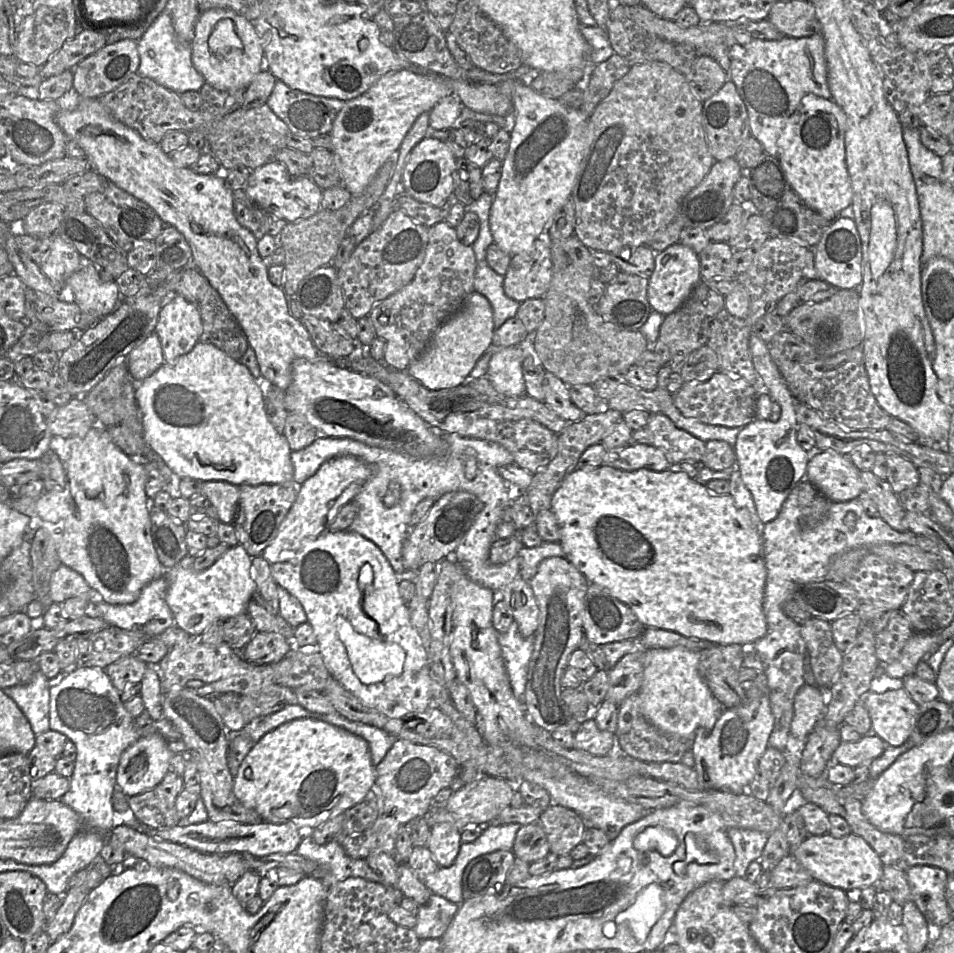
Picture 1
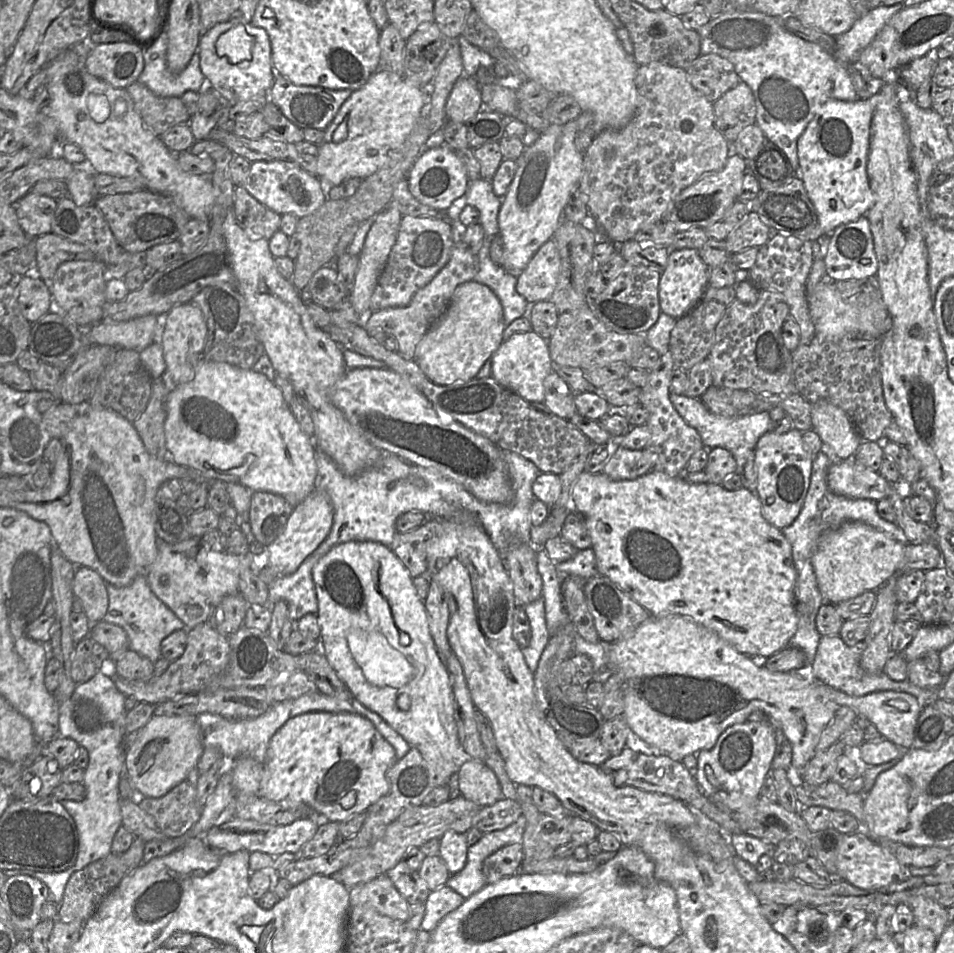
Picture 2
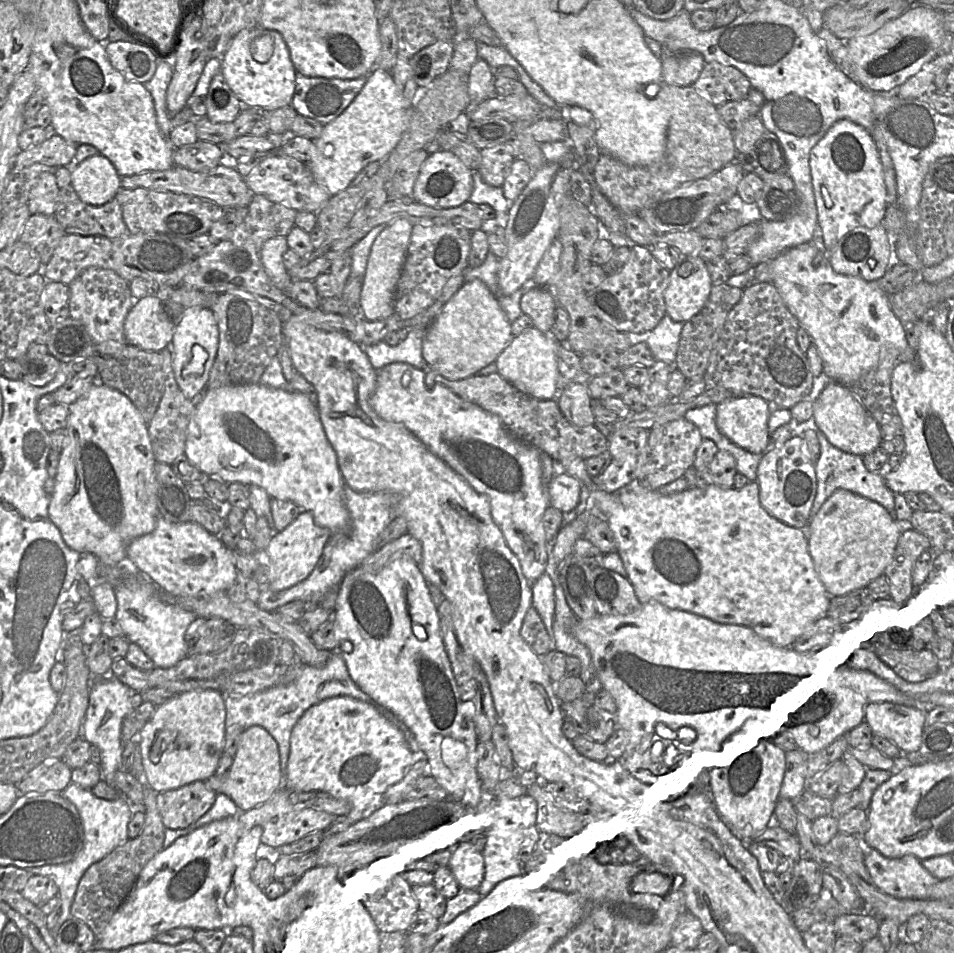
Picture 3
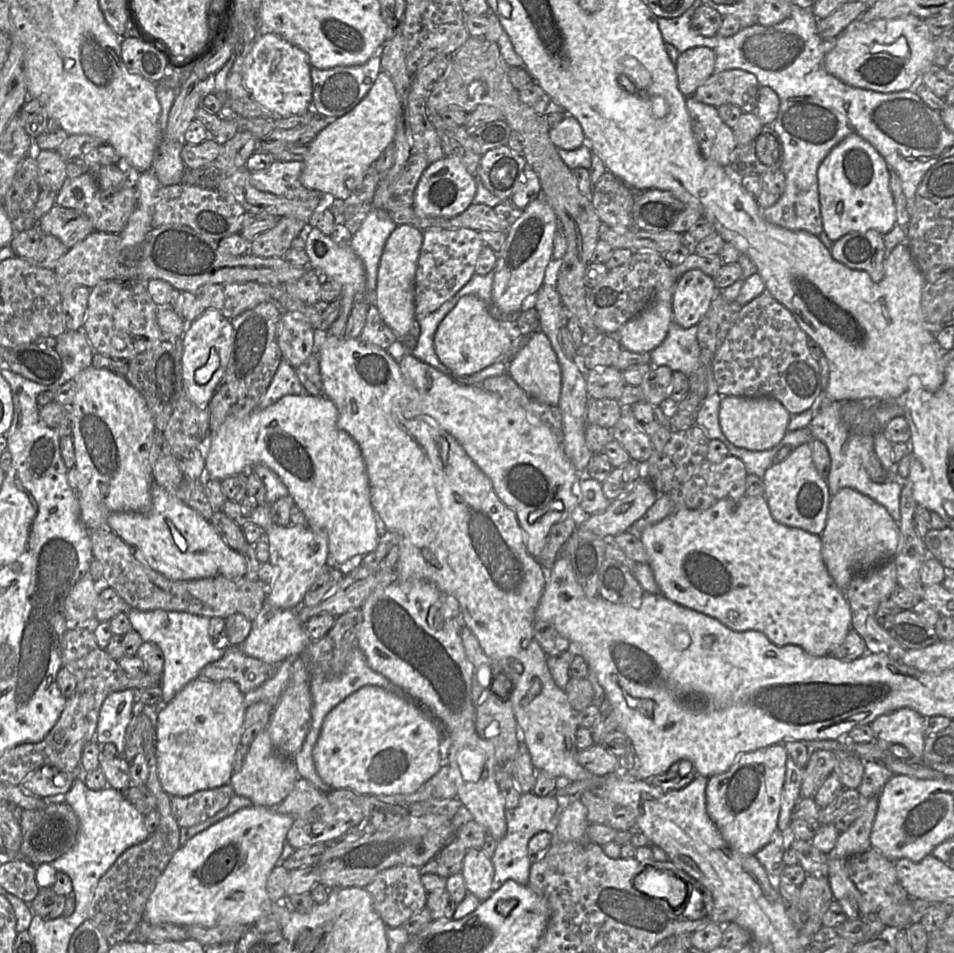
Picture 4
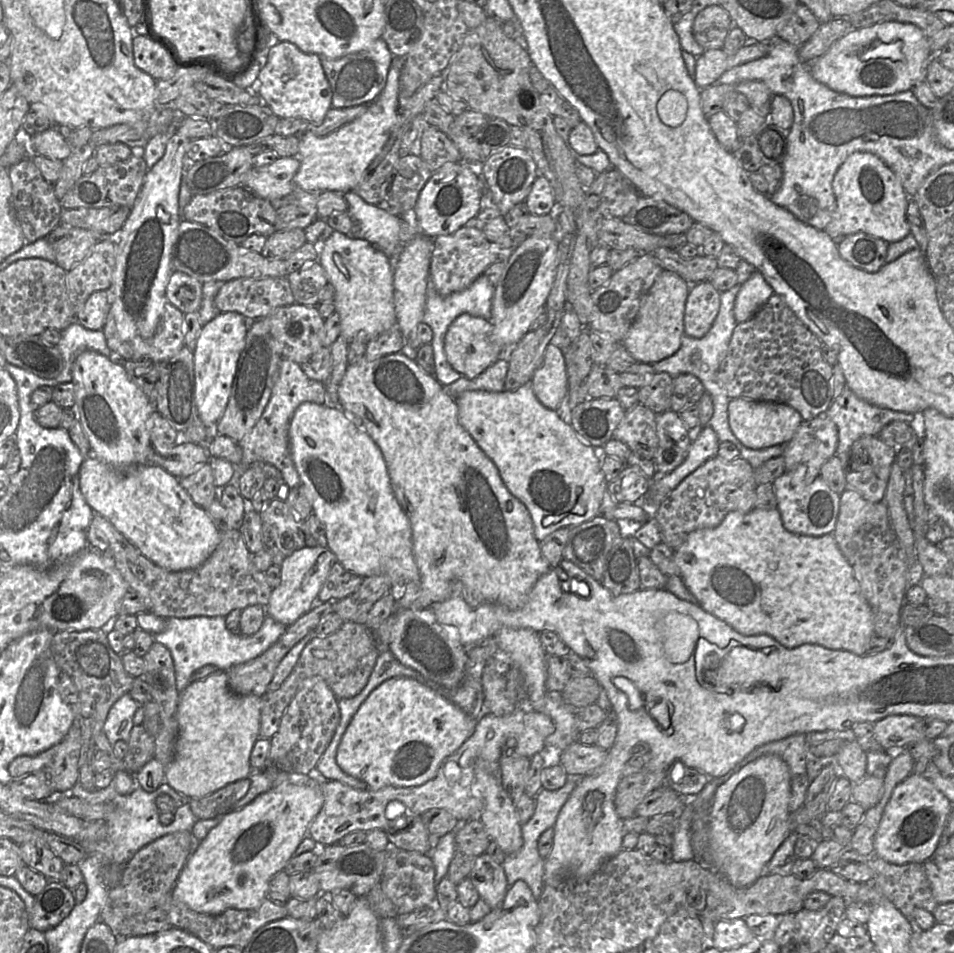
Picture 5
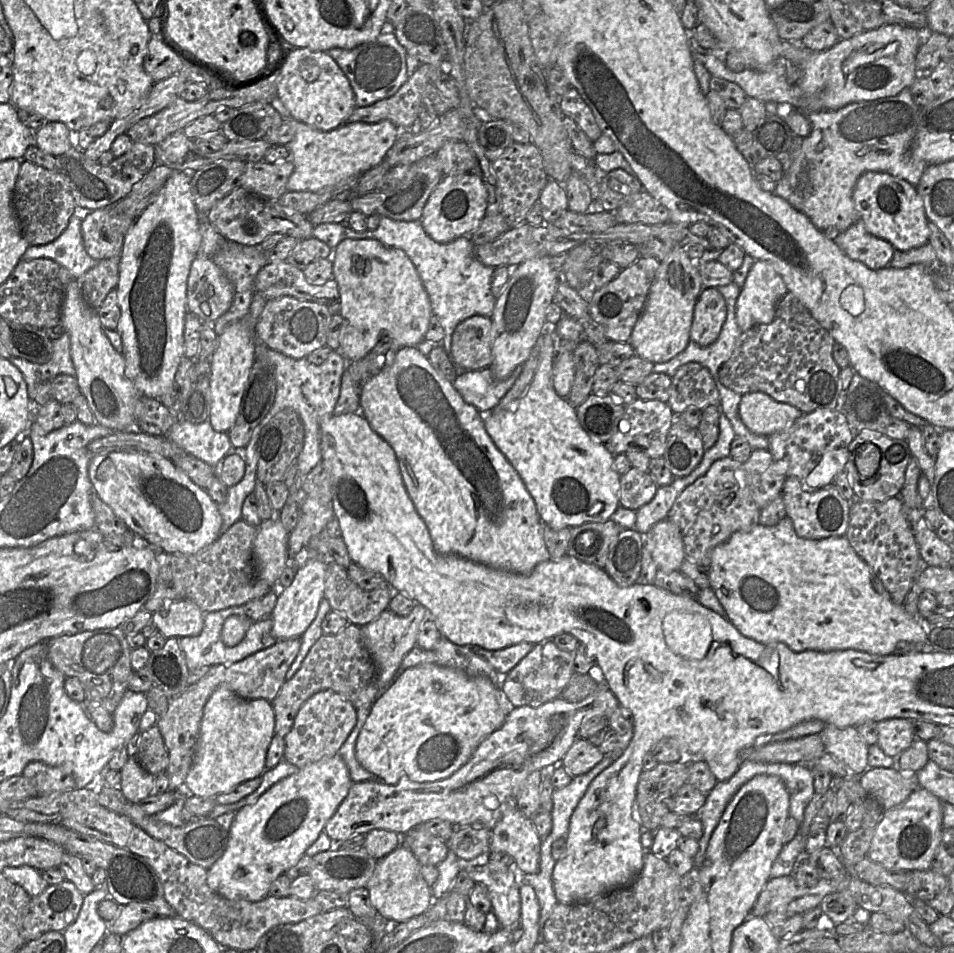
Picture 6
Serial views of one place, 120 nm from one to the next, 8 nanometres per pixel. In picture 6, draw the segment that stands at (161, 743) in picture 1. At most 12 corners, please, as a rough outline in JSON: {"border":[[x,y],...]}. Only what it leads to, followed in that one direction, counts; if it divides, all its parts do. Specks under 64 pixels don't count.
{"border":[[216,689],[187,794],[260,777],[275,735],[265,699]]}

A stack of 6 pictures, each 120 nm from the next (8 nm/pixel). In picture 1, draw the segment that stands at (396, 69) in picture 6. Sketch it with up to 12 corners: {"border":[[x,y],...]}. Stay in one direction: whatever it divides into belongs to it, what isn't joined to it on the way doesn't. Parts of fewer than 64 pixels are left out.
{"border":[[276,81],[266,105],[293,134],[331,133],[345,100]]}

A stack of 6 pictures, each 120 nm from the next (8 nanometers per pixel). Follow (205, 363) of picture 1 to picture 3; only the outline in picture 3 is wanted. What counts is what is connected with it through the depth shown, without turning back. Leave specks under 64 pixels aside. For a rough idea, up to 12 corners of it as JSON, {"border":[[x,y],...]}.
{"border":[[207,388],[184,455],[347,531],[346,484],[314,400]]}

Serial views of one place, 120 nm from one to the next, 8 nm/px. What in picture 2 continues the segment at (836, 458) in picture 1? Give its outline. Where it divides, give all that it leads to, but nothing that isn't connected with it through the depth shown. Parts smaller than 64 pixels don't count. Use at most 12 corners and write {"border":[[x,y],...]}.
{"border":[[854,458],[833,462],[827,485],[837,495],[874,501],[897,486]]}

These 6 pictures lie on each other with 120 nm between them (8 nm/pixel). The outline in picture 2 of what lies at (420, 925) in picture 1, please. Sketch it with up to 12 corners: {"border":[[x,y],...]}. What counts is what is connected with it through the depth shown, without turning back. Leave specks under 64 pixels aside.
{"border":[[448,886],[431,891],[420,929],[433,932],[465,900]]}

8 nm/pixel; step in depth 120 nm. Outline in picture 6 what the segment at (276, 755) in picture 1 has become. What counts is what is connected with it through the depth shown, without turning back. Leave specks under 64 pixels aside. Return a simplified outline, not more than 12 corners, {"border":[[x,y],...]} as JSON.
{"border":[[401,670],[357,737],[386,784],[443,780],[513,707],[499,684]]}

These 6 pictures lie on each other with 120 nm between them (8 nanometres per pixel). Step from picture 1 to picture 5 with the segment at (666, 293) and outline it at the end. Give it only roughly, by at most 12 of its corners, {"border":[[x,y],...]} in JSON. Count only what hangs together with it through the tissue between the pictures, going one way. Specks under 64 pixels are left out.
{"border":[[709,281],[690,286],[684,333],[704,337],[720,308]]}

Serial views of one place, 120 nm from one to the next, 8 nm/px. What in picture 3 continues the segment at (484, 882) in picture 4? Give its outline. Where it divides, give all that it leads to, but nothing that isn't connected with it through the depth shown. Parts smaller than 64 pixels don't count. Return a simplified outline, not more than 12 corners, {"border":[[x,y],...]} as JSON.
{"border":[[470,839],[450,843],[448,867],[460,887],[476,890],[485,873]]}

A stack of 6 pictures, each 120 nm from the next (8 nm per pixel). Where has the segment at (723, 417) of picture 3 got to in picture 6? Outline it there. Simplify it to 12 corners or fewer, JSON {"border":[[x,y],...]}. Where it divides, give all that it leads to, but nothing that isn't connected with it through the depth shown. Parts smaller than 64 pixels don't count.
{"border":[[762,392],[743,394],[738,412],[766,437],[803,414]]}

